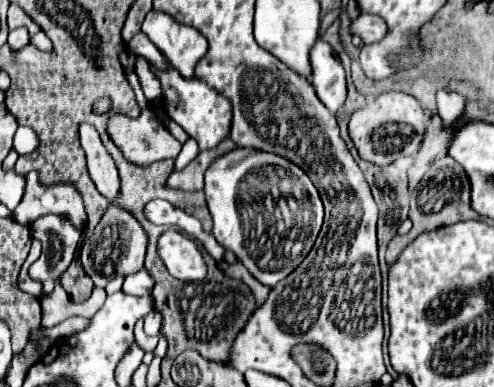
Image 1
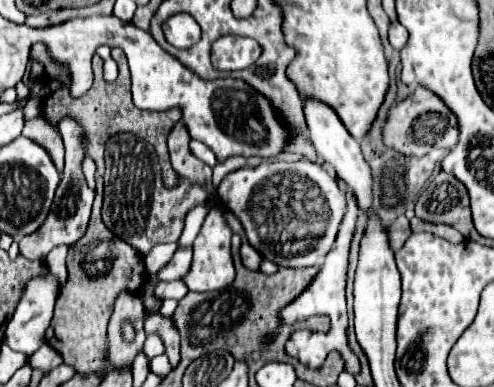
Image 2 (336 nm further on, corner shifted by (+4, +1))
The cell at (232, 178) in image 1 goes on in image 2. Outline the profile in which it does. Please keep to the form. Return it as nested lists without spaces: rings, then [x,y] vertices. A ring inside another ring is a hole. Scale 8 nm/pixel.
[[[295,161],[295,163],[263,163],[259,167],[243,167],[233,173],[229,173],[221,185],[219,185],[219,197],[227,207],[235,213],[235,217],[241,221],[243,231],[247,235],[247,241],[251,247],[255,247],[259,253],[265,253],[269,249],[271,257],[281,257],[281,267],[309,267],[309,265],[321,265],[325,253],[331,251],[335,237],[339,233],[339,223],[345,213],[345,197],[343,191],[337,187],[335,179],[327,169],[323,169],[317,163],[311,161]],[[309,211],[327,211],[327,235],[321,237],[309,237],[299,239],[297,231],[305,225],[309,225],[309,217],[315,213]]]

